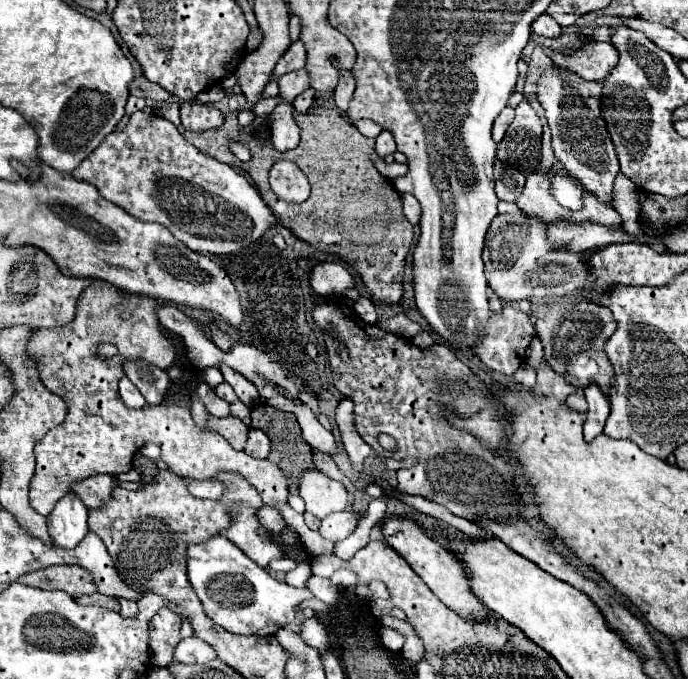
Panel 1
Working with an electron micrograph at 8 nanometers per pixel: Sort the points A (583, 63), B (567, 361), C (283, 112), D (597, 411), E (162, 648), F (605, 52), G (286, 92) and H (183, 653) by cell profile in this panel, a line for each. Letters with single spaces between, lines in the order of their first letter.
A F
B
C
D
E
G
H

